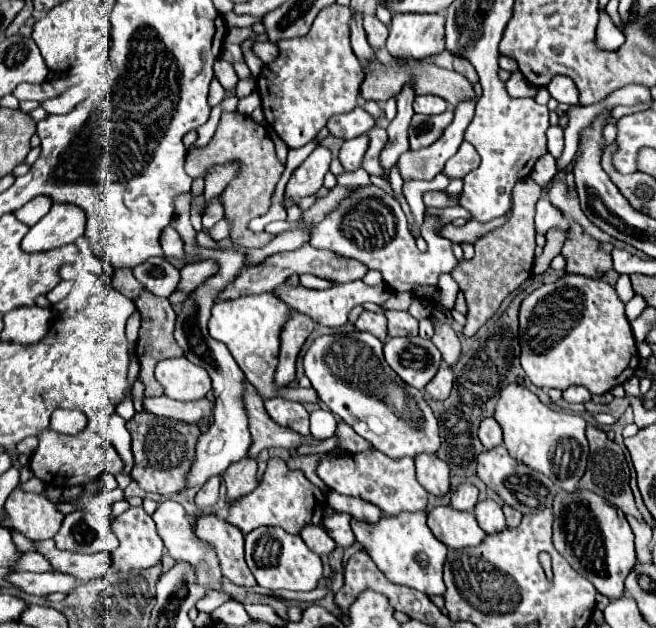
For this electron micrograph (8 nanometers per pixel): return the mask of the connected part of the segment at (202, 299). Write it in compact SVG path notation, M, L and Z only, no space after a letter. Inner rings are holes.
M229 246L221 250L207 250L207 248L197 248L199 258L213 258L219 264L219 274L213 276L213 280L207 280L203 286L199 286L195 292L191 292L191 298L183 304L183 312L177 316L177 326L175 326L175 340L181 346L183 354L187 360L193 364L199 364L205 368L213 380L213 392L215 392L215 410L213 410L213 424L205 434L197 438L195 444L195 462L191 470L187 472L185 478L185 488L193 486L203 486L209 476L215 472L225 472L229 464L241 460L247 456L247 448L251 446L251 434L247 428L247 412L243 404L243 392L245 392L245 374L233 360L231 352L227 352L225 344L219 344L217 340L211 340L207 332L207 320L209 320L209 310L211 304L215 304L219 290L227 286L243 268L243 254L239 248Z

